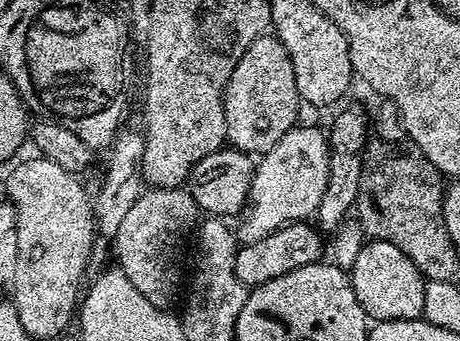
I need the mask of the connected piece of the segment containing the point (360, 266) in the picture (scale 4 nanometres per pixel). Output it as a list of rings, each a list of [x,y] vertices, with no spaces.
[[[374,239],[366,242],[363,249],[359,249],[359,257],[355,257],[355,265],[351,272],[355,297],[359,297],[359,305],[363,305],[366,316],[370,320],[380,321],[382,319],[419,319],[423,316],[423,297],[425,296],[426,278],[421,271],[407,257],[407,253],[395,249],[387,241]]]

